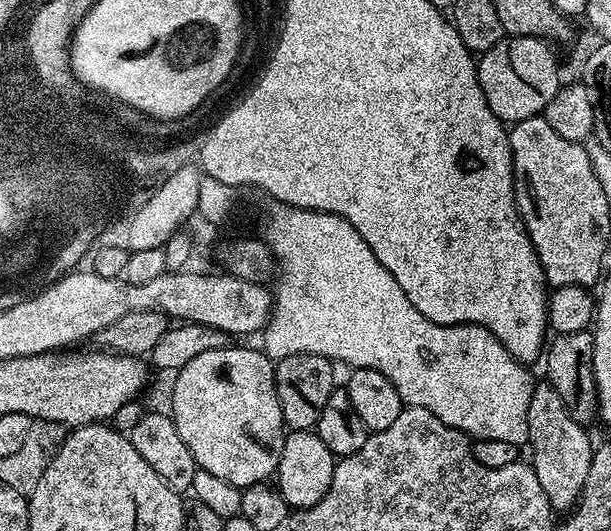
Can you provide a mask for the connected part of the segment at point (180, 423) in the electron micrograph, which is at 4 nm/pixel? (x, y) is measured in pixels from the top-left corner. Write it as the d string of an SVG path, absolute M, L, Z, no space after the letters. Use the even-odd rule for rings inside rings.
M219 347L194 357L181 371L175 372L172 383L170 414L178 429L178 437L186 441L186 449L194 453L199 470L214 473L222 481L238 488L271 480L282 453L286 428L276 392L276 368L263 350L252 347Z

